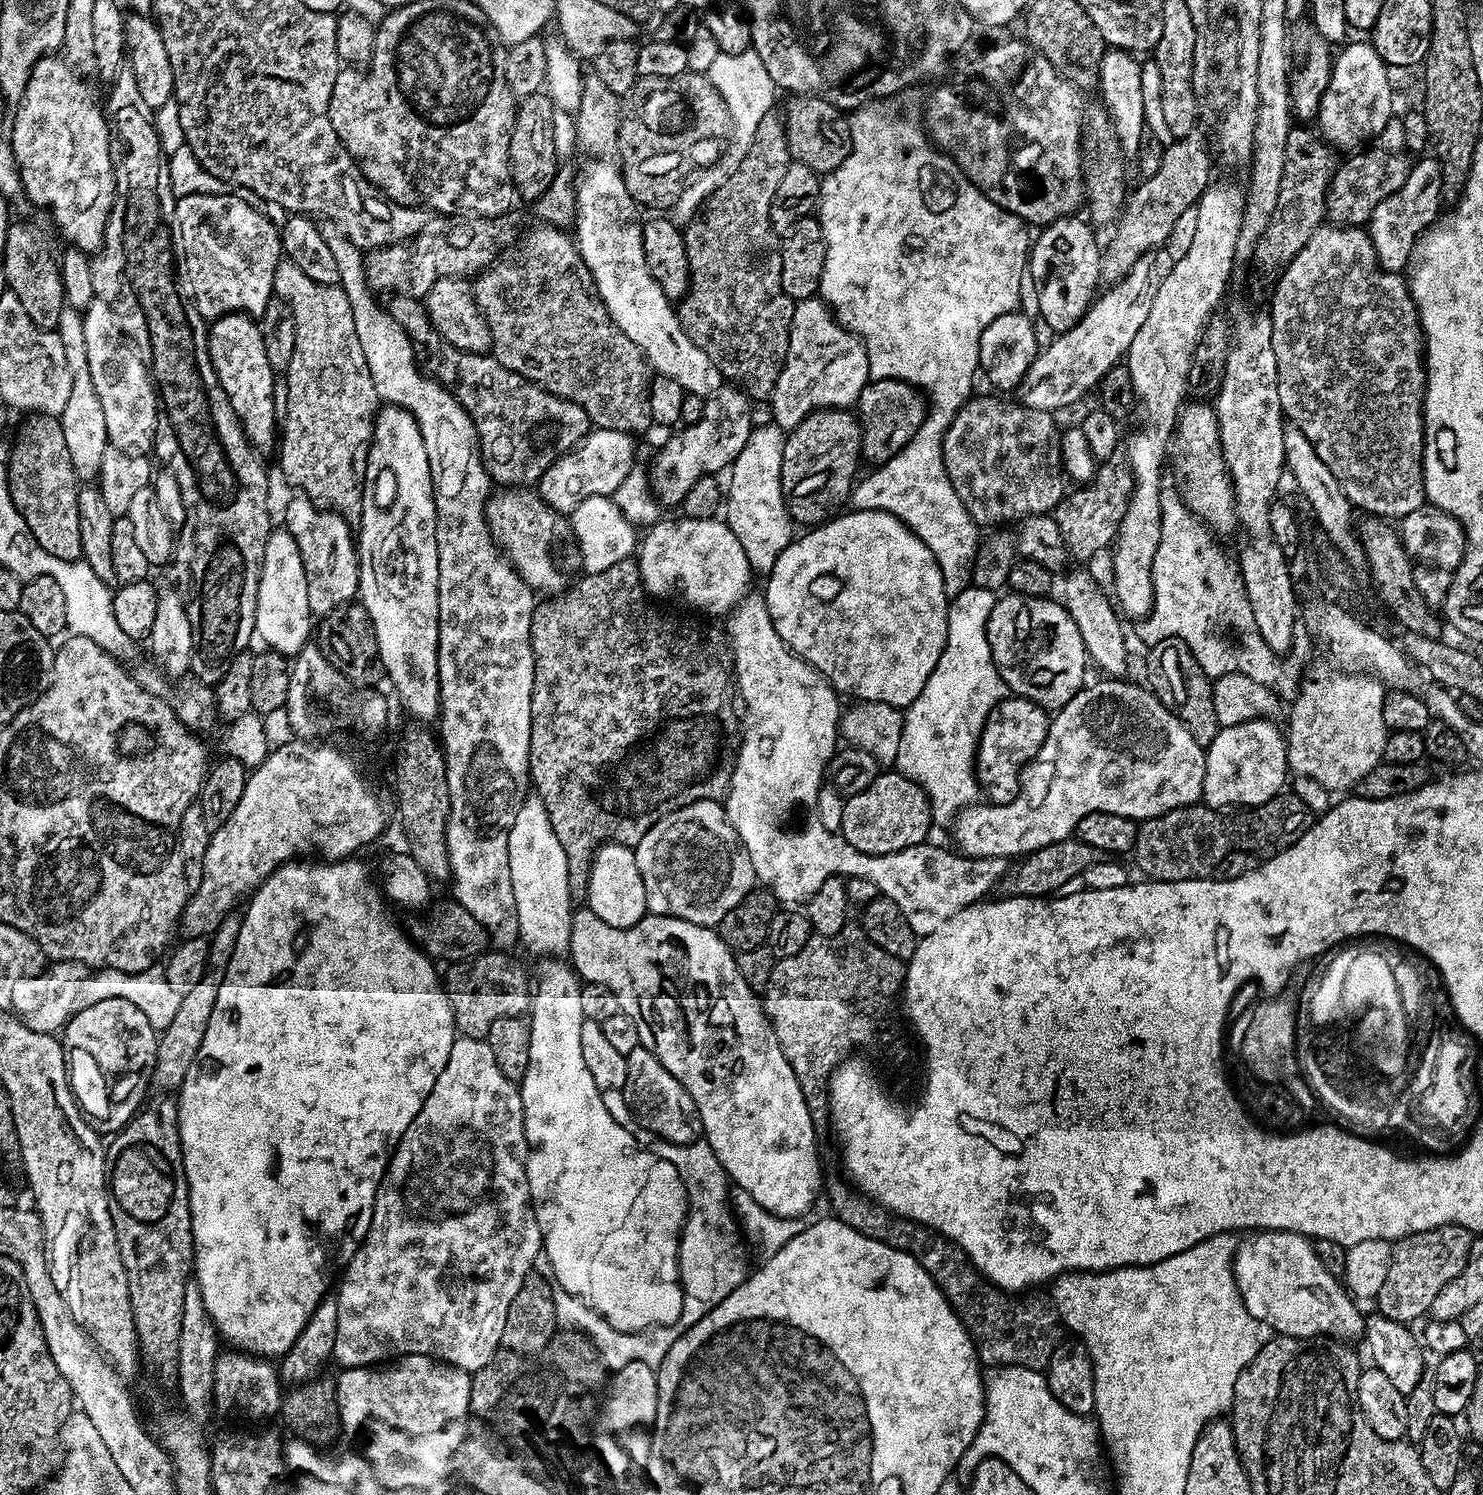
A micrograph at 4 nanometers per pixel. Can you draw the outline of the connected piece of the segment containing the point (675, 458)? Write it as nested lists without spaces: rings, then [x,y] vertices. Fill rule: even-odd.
[[[727,390],[719,393],[716,408],[720,411],[720,416],[712,416],[712,414],[705,415],[703,420],[699,420],[694,425],[691,425],[688,432],[680,432],[677,436],[672,436],[660,448],[660,453],[656,456],[656,461],[650,467],[650,483],[652,485],[652,492],[656,499],[660,501],[661,505],[668,506],[668,504],[676,504],[676,506],[683,505],[686,498],[686,490],[690,490],[690,486],[694,486],[694,482],[698,482],[698,478],[703,476],[710,476],[713,474],[720,474],[720,471],[727,469],[733,460],[738,458],[738,454],[742,454],[742,446],[746,446],[746,438],[750,431],[750,423],[744,415],[748,412],[748,404],[750,400],[743,391],[732,390],[736,392],[727,392]]]

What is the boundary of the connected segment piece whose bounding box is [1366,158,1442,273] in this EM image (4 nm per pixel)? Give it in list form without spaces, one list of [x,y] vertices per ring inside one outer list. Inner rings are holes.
[[[1417,159],[1412,165],[1406,182],[1390,198],[1378,204],[1378,210],[1368,219],[1366,231],[1376,251],[1376,259],[1386,272],[1403,273],[1409,267],[1414,246],[1420,235],[1427,232],[1441,215],[1442,174],[1440,161]]]

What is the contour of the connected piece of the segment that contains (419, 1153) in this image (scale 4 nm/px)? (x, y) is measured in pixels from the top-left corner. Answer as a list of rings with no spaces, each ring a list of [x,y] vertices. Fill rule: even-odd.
[[[460,1036],[452,1043],[450,1058],[446,1058],[446,1066],[442,1070],[442,1074],[438,1074],[438,1078],[434,1082],[434,1090],[430,1090],[430,1094],[426,1098],[422,1110],[418,1110],[414,1122],[410,1122],[406,1134],[402,1134],[402,1138],[396,1143],[396,1147],[392,1149],[392,1158],[388,1161],[388,1169],[384,1171],[384,1177],[382,1178],[380,1187],[376,1190],[376,1201],[374,1202],[374,1210],[370,1218],[370,1230],[366,1230],[364,1241],[358,1245],[356,1253],[347,1261],[348,1269],[345,1270],[344,1277],[340,1280],[340,1289],[335,1289],[334,1295],[338,1302],[338,1334],[334,1338],[332,1360],[335,1361],[335,1363],[340,1363],[339,1367],[341,1369],[376,1366],[381,1362],[388,1362],[393,1358],[399,1358],[401,1356],[431,1356],[433,1360],[443,1360],[446,1364],[452,1364],[455,1368],[461,1368],[466,1373],[474,1374],[478,1370],[482,1370],[482,1366],[486,1366],[486,1362],[490,1362],[490,1358],[494,1358],[496,1352],[501,1351],[500,1339],[502,1338],[502,1328],[505,1325],[506,1312],[510,1307],[510,1302],[512,1302],[514,1296],[518,1294],[519,1287],[522,1286],[526,1274],[533,1271],[536,1257],[541,1255],[542,1252],[540,1227],[538,1226],[536,1215],[532,1209],[530,1186],[526,1178],[527,1161],[528,1143],[526,1142],[524,1111],[522,1110],[522,1098],[520,1097],[519,1087],[517,1087],[513,1080],[506,1078],[506,1074],[502,1074],[502,1070],[498,1070],[498,1062],[494,1062],[494,1050],[490,1050],[487,1039],[481,1038],[475,1040],[469,1036]]]

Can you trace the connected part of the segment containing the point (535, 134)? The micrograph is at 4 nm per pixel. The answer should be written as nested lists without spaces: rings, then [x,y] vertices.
[[[547,91],[534,92],[519,101],[514,134],[510,134],[510,174],[516,195],[521,201],[539,200],[556,181],[556,124],[552,121],[555,116],[558,116],[558,112]]]

